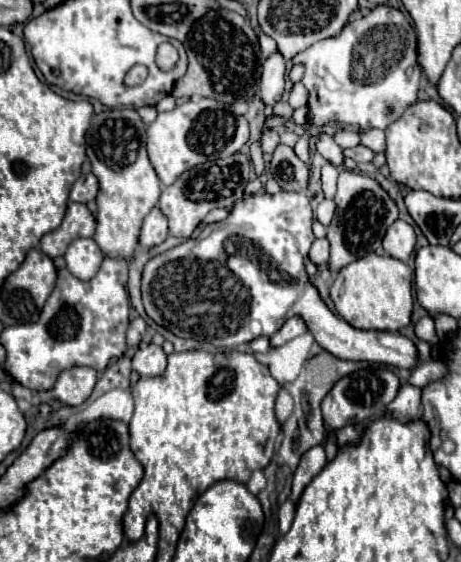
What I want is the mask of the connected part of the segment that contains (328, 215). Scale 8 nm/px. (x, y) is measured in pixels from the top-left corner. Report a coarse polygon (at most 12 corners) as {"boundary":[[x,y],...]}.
{"boundary":[[333,199],[319,203],[315,217],[329,225],[335,215]]}

